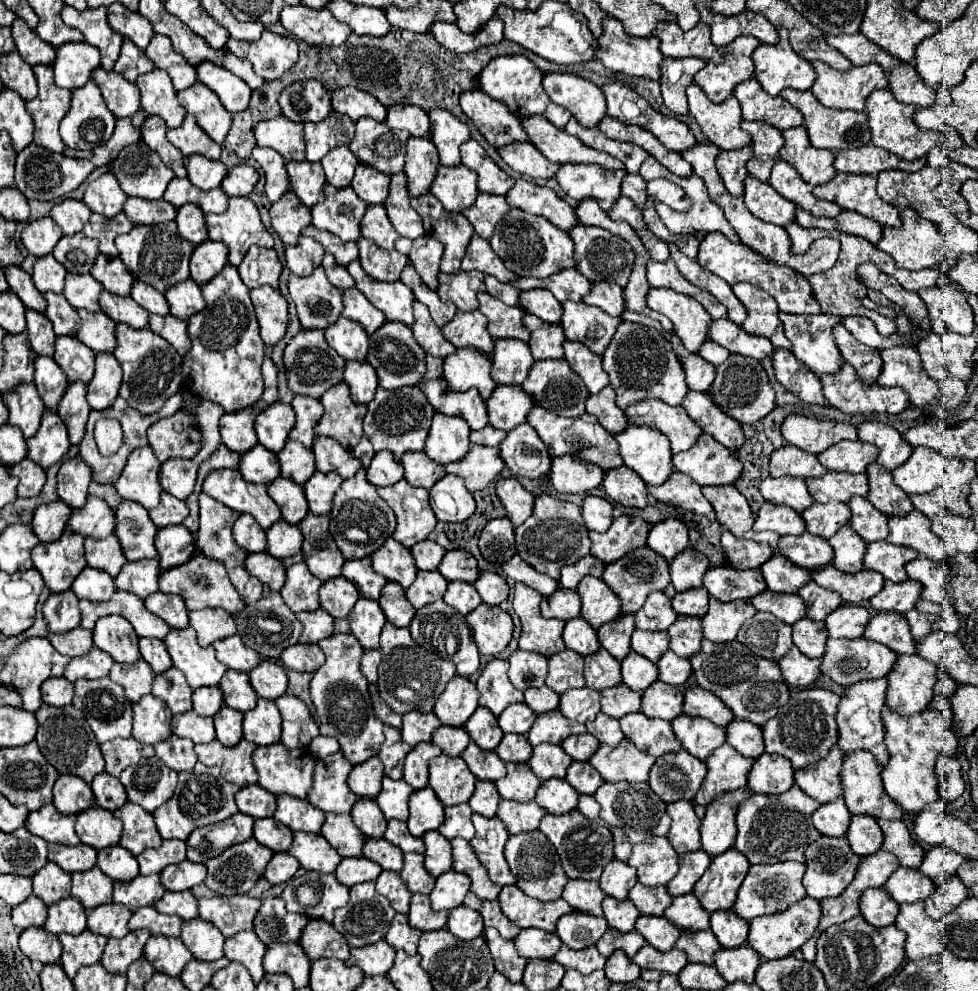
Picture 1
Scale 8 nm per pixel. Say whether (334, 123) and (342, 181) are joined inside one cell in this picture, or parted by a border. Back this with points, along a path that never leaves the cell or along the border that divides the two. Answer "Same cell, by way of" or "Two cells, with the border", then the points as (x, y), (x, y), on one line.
Two cells, with the border (320, 162), (332, 149), (335, 149), (336, 147), (341, 147), (342, 145), (348, 145)

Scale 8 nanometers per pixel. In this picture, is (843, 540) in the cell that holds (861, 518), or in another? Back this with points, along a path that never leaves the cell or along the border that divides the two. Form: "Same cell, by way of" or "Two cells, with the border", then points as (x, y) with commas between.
Two cells, with the border (849, 524), (867, 544)

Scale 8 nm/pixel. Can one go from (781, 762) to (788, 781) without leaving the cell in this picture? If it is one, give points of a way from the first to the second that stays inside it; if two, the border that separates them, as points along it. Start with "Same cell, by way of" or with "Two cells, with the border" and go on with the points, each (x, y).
Same cell, by way of (784, 772)

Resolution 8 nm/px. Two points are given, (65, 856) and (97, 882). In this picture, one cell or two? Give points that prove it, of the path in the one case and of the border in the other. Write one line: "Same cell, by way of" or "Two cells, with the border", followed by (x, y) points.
Two cells, with the border (71, 874), (77, 873), (78, 871), (87, 871), (90, 870), (92, 867), (96, 866)

